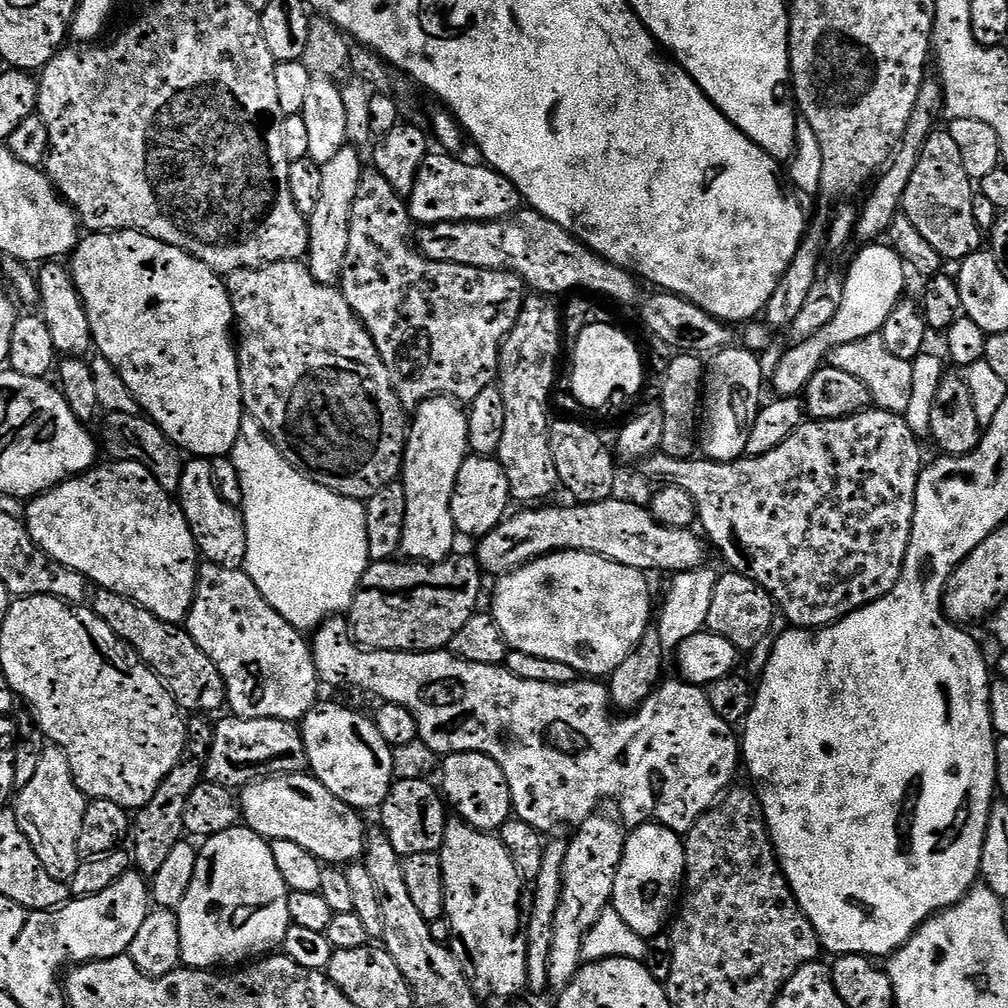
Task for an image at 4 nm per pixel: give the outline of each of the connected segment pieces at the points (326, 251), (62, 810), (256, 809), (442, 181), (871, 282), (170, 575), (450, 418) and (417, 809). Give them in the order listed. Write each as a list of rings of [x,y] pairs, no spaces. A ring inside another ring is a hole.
[[[345,147],[330,162],[321,165],[322,192],[315,210],[309,213],[308,255],[306,263],[318,281],[335,287],[340,281],[342,263],[347,257],[351,208],[358,194],[364,166],[359,154]]]
[[[55,746],[45,747],[38,758],[34,778],[15,793],[14,811],[16,821],[46,866],[50,878],[68,882],[78,870],[82,862],[78,838],[82,834],[82,818],[86,818],[89,803],[89,797],[84,796],[74,782],[67,754]]]
[[[272,774],[267,778],[269,780],[253,779],[239,793],[238,803],[247,827],[269,842],[298,842],[298,846],[314,854],[325,865],[347,866],[363,857],[366,824],[360,821],[361,813],[357,809],[334,798],[334,794],[311,774]]]
[[[428,154],[422,161],[413,182],[412,192],[406,199],[408,212],[417,225],[437,224],[451,220],[503,220],[521,211],[522,197],[518,189],[505,176],[483,163],[465,164],[452,154]]]
[[[874,242],[860,249],[861,252],[857,254],[856,261],[853,262],[852,269],[844,280],[844,293],[838,296],[835,321],[818,330],[813,336],[794,343],[796,345],[792,349],[788,348],[778,368],[770,377],[770,388],[772,384],[777,397],[799,397],[815,372],[824,367],[827,355],[835,347],[881,333],[884,323],[905,295],[903,292],[906,265],[899,254],[884,242]]]
[[[125,459],[116,463],[120,464],[93,467],[87,474],[66,480],[39,496],[31,497],[27,501],[28,533],[51,560],[80,572],[85,581],[92,583],[93,580],[98,587],[104,588],[100,590],[105,593],[127,598],[133,605],[148,609],[168,624],[180,624],[187,621],[196,593],[198,549],[192,528],[173,493],[158,486],[144,464]]]
[[[428,398],[415,409],[414,415],[410,420],[408,442],[404,445],[402,483],[406,494],[406,522],[402,530],[400,552],[412,562],[437,564],[440,560],[445,560],[448,556],[453,555],[455,548],[452,547],[455,546],[456,540],[458,541],[450,502],[454,494],[458,470],[462,470],[462,462],[467,460],[470,455],[468,417],[463,407],[457,406],[448,398]]]
[[[431,779],[396,780],[378,809],[379,823],[390,838],[390,846],[394,846],[402,858],[410,854],[439,852],[444,844],[444,831],[450,816],[444,813],[445,797],[438,791],[437,785],[435,788],[432,783]]]

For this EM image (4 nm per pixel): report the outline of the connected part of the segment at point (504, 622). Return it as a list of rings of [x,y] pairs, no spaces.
[[[564,549],[503,573],[497,579],[500,581],[492,596],[490,615],[498,622],[512,652],[564,662],[578,674],[604,678],[626,660],[652,621],[650,588],[645,577],[641,569],[622,566],[604,556]]]

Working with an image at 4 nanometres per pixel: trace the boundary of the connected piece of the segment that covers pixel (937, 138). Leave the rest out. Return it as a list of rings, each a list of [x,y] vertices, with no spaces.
[[[935,130],[926,138],[921,156],[906,186],[902,214],[910,219],[922,238],[938,250],[941,259],[961,262],[981,249],[982,234],[976,218],[974,181],[966,174],[962,150],[946,130]]]

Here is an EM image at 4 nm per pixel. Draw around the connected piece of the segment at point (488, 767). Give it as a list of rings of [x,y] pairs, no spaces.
[[[456,752],[452,756],[443,757],[442,772],[443,772],[443,768],[444,768],[444,788],[442,784],[442,792],[443,792],[443,795],[446,797],[447,803],[451,805],[451,807],[452,807],[452,804],[454,807],[456,807],[455,815],[459,817],[459,819],[465,820],[467,824],[469,824],[470,826],[474,826],[480,832],[495,833],[513,815],[514,797],[512,795],[512,791],[510,791],[508,788],[508,783],[506,782],[506,778],[502,774],[502,770],[498,766],[498,762],[494,762],[493,760],[489,758],[489,756],[487,756],[486,754],[482,754],[481,752]]]

